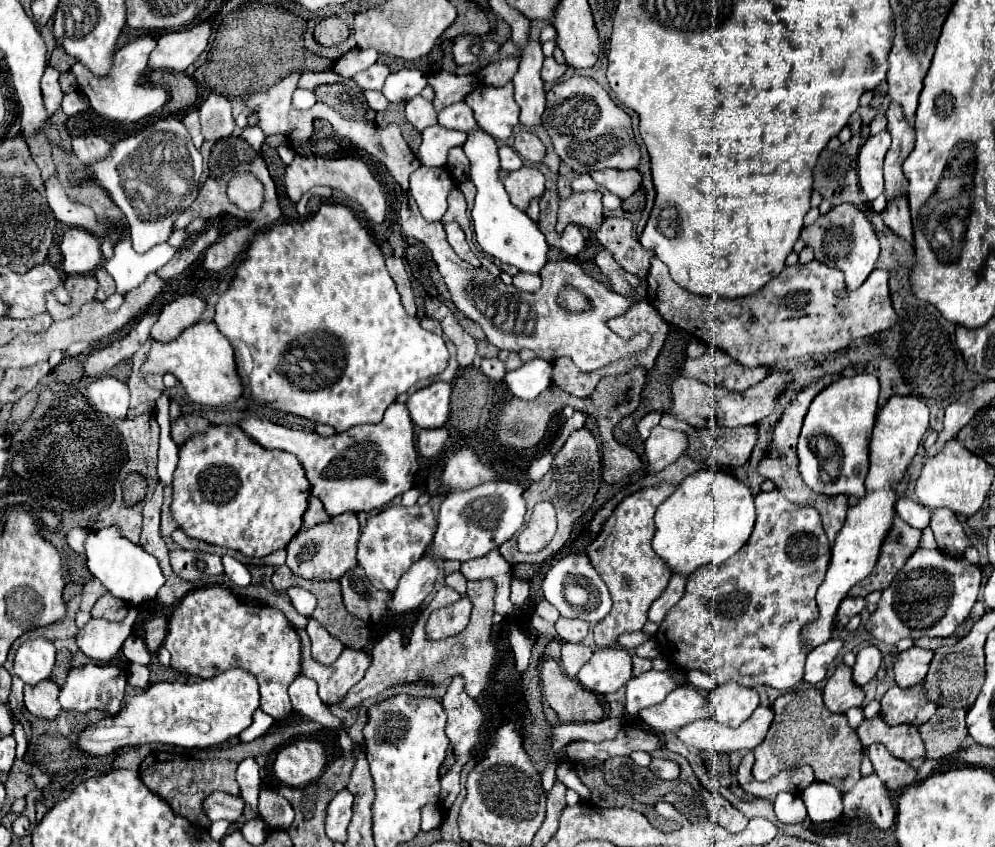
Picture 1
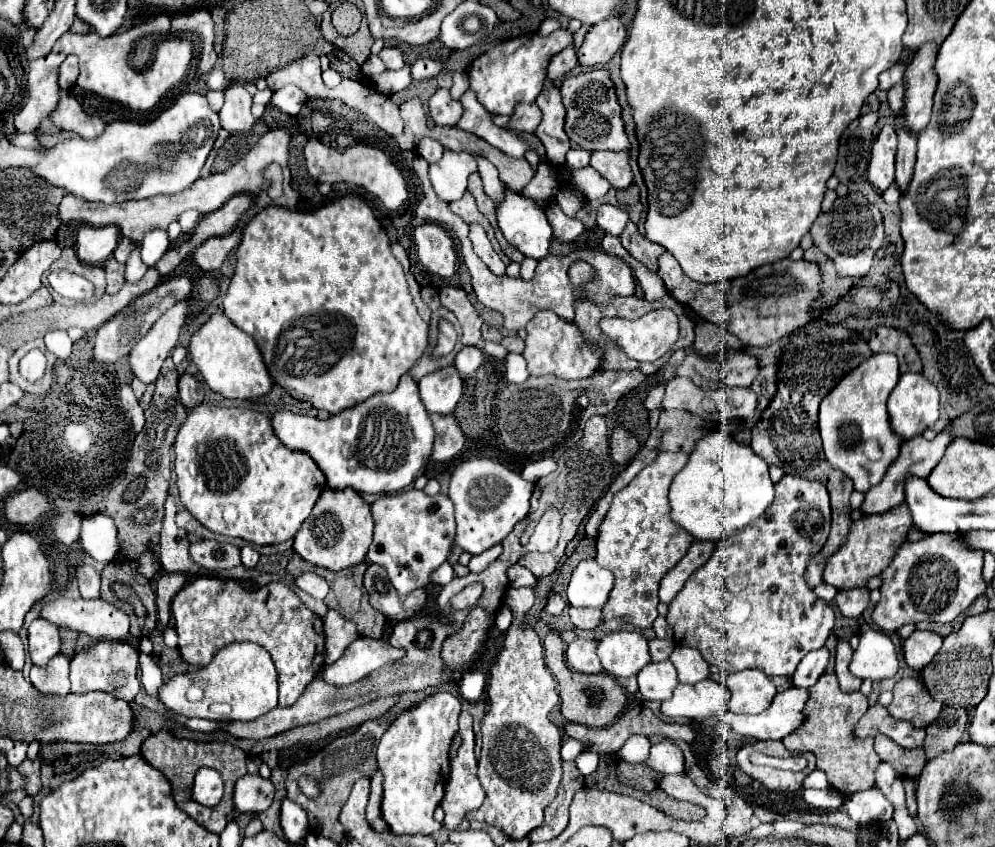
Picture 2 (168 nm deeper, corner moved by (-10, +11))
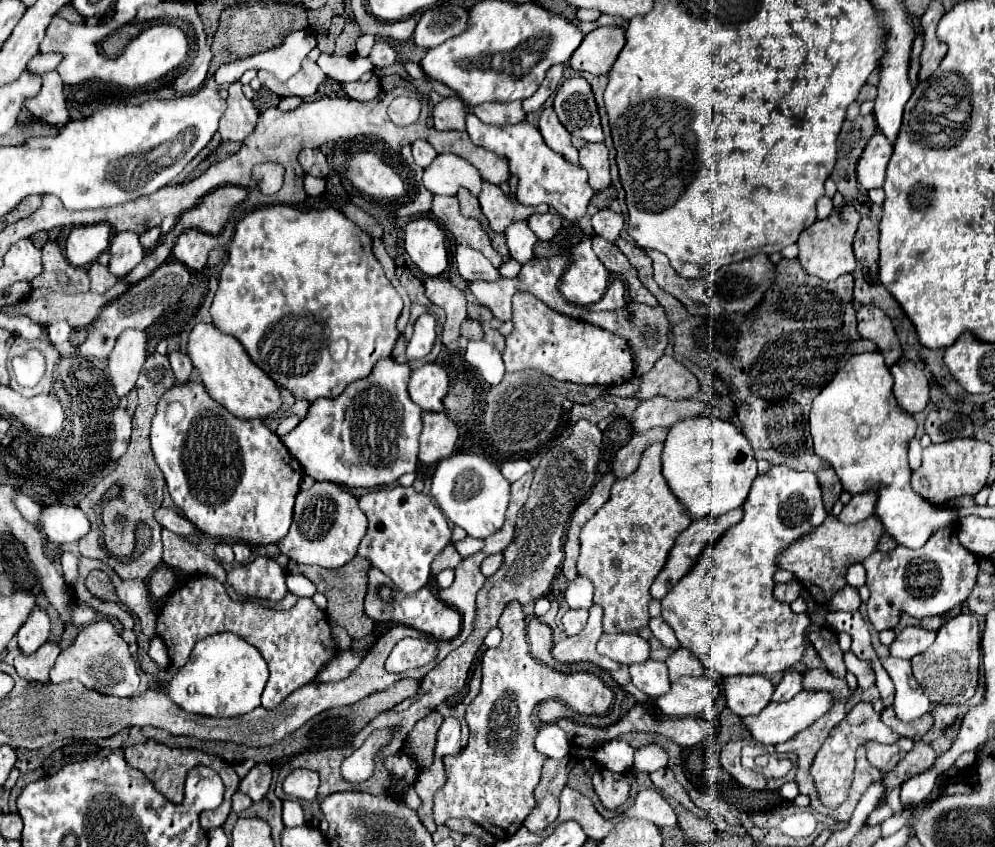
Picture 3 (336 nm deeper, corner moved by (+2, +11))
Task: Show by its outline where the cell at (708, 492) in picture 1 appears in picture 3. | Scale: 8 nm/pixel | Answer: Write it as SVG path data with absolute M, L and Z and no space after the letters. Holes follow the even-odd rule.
M698 415L676 421L668 429L662 451L662 473L690 517L700 519L706 515L722 515L742 505L748 499L758 467L742 429L718 417Z

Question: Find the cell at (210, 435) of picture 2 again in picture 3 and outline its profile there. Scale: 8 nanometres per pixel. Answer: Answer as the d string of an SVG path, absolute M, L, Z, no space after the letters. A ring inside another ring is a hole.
M186 381L186 383L176 383L172 389L168 389L156 407L156 415L152 417L152 429L150 429L150 447L154 453L154 459L166 479L168 485L168 493L172 497L172 501L176 503L176 507L186 515L186 519L190 523L194 523L204 535L212 535L212 537L232 537L232 539L240 539L240 541L248 541L254 545L270 545L270 543L278 543L290 529L292 523L292 509L294 509L294 497L300 489L300 481L302 481L302 469L298 465L298 461L288 453L288 449L284 449L284 443L280 441L280 437L276 433L272 433L262 419L238 419L232 417L232 413L228 413L220 403L216 403L208 391L204 389L202 381Z

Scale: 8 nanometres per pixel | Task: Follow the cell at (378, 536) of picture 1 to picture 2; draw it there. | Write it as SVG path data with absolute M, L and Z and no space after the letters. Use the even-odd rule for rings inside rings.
M410 489L394 495L378 497L372 503L374 539L368 551L368 561L382 565L400 595L408 595L418 587L428 585L428 575L450 557L450 541L454 523L454 505L448 495L426 495Z

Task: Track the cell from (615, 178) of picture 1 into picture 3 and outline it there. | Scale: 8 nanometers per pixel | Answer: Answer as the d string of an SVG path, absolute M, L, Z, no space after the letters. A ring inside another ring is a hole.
M588 143L580 149L580 163L588 169L590 187L594 191L606 189L610 185L608 173L608 149L604 143Z

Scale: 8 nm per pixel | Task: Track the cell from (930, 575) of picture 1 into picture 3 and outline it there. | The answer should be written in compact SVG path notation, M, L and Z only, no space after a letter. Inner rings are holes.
M956 527L936 529L920 549L896 547L888 553L874 551L862 565L866 567L866 585L872 593L868 599L868 619L876 631L894 629L902 613L916 619L944 615L968 599L978 575L978 557L960 545Z

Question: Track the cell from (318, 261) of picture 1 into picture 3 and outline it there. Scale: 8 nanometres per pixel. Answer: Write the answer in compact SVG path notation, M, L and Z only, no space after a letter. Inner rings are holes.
M270 205L270 207L260 207L250 213L246 213L234 233L234 239L228 249L228 261L220 273L220 285L214 297L214 303L210 307L212 323L226 335L234 335L244 349L248 351L250 359L264 371L268 373L280 387L286 387L292 391L294 397L298 399L320 399L320 397L338 397L344 387L350 385L350 381L356 381L360 377L366 377L368 371L376 365L378 359L388 357L394 349L394 343L398 339L396 331L396 319L402 311L402 299L398 291L392 287L388 277L382 271L382 265L376 261L372 253L372 239L368 233L364 233L358 225L354 225L346 215L342 215L338 209L322 209L322 211L298 211L292 205Z

